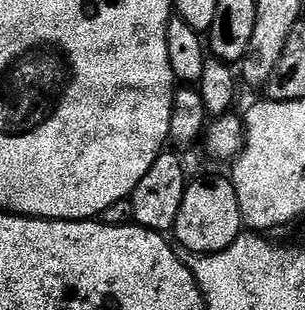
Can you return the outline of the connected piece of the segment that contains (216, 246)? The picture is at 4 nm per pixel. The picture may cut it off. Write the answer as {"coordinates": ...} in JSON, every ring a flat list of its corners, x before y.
{"coordinates":[[226,176,210,177,198,181,191,180,187,186,184,200,177,213,173,238,189,254,210,255,223,251,232,241,239,238,244,229,240,205,233,182]]}

